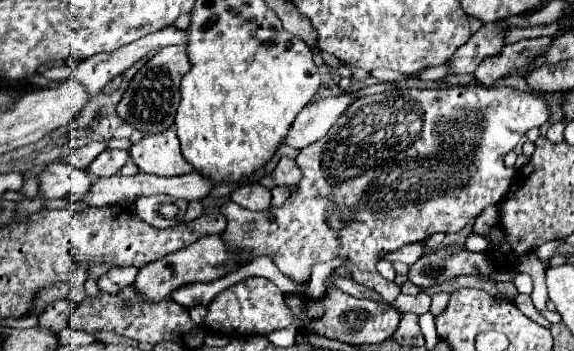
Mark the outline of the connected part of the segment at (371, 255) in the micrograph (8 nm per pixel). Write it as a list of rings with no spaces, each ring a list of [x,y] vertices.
[[[468,84],[424,90],[394,88],[360,98],[338,118],[324,138],[300,150],[296,162],[304,176],[280,208],[250,212],[234,202],[222,206],[222,214],[228,218],[224,240],[232,248],[240,248],[246,256],[272,256],[282,274],[296,282],[308,280],[310,268],[316,262],[330,262],[336,256],[348,256],[346,266],[354,280],[378,290],[384,302],[392,306],[400,294],[400,286],[384,280],[376,272],[380,254],[394,252],[404,244],[422,242],[434,232],[460,232],[476,216],[472,230],[490,246],[492,240],[488,234],[492,226],[498,224],[500,216],[500,204],[496,202],[506,196],[516,174],[514,168],[504,166],[504,156],[514,150],[530,128],[542,126],[548,120],[548,100],[540,94],[520,92],[506,86]]]

